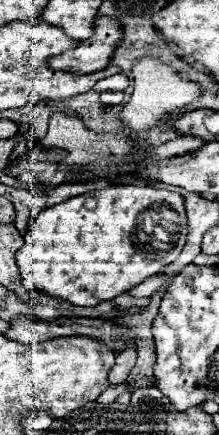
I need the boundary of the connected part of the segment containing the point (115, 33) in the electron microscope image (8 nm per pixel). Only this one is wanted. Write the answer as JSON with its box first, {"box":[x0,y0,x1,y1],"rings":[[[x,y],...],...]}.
{"box":[47,16,123,74],"rings":[[[99,16],[95,20],[93,36],[89,40],[81,40],[77,44],[77,48],[67,50],[59,56],[53,56],[47,62],[51,68],[61,70],[61,72],[91,74],[91,72],[107,68],[111,54],[121,38],[123,38],[123,34],[121,34],[117,20]]]}

